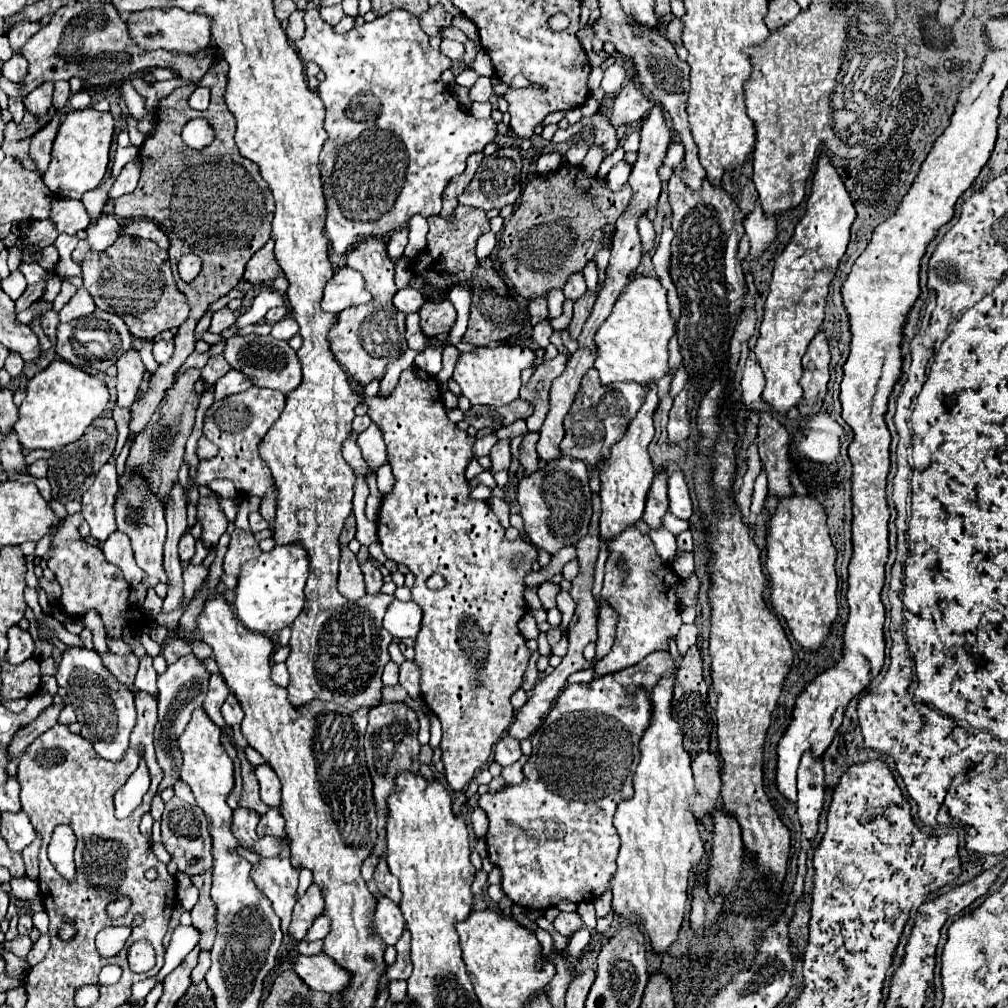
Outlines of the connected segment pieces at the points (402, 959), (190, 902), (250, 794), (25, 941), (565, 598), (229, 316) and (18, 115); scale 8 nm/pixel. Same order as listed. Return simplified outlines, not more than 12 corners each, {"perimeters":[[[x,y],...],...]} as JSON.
{"perimeters":[[[406,930],[396,944],[396,964],[386,970],[386,984],[408,980],[411,934]],[[198,888],[178,890],[178,902],[190,910],[198,900]],[[238,748],[242,782],[240,806],[264,816],[270,806],[260,800],[254,766]],[[18,936],[4,942],[6,950],[26,958],[32,950],[30,936]],[[560,592],[558,608],[562,610],[562,624],[566,630],[574,616],[576,604],[568,592]],[[230,308],[214,312],[208,332],[220,334],[236,322]],[[10,98],[8,110],[14,122],[26,112],[22,98]]]}

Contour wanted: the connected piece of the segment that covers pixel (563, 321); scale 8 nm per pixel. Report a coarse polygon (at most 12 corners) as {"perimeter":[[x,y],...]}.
{"perimeter":[[566,299],[563,314],[549,318],[555,330],[566,328],[573,316],[573,302]]}

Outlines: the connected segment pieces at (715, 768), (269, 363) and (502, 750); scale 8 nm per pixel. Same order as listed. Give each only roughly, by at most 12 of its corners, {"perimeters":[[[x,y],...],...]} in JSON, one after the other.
{"perimeters":[[[712,752],[692,756],[696,818],[714,810],[720,798],[720,762]],[[232,336],[224,358],[254,386],[288,394],[302,380],[288,342]],[[504,734],[494,748],[494,760],[514,764],[520,752],[518,740]]]}

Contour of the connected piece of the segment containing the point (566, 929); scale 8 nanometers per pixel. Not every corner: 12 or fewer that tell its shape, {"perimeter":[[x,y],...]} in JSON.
{"perimeter":[[560,912],[554,926],[562,936],[570,938],[582,920],[576,912]]}

